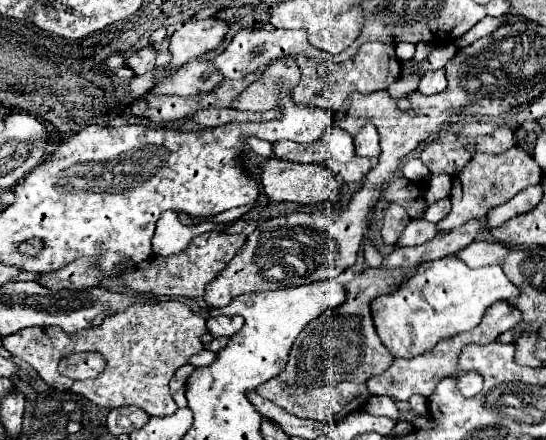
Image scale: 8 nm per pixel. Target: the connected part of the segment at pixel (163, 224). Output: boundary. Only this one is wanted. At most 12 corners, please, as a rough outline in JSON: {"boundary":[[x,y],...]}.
{"boundary":[[174,212],[156,224],[152,250],[158,256],[182,252],[204,232],[224,232],[232,222],[186,226]]}

